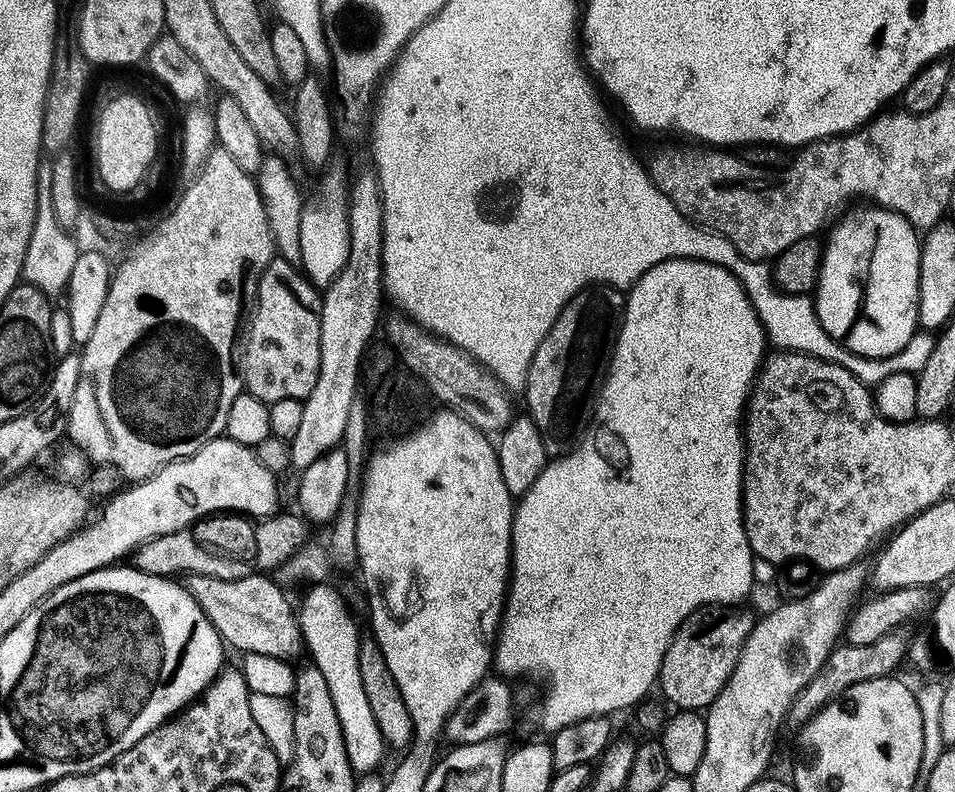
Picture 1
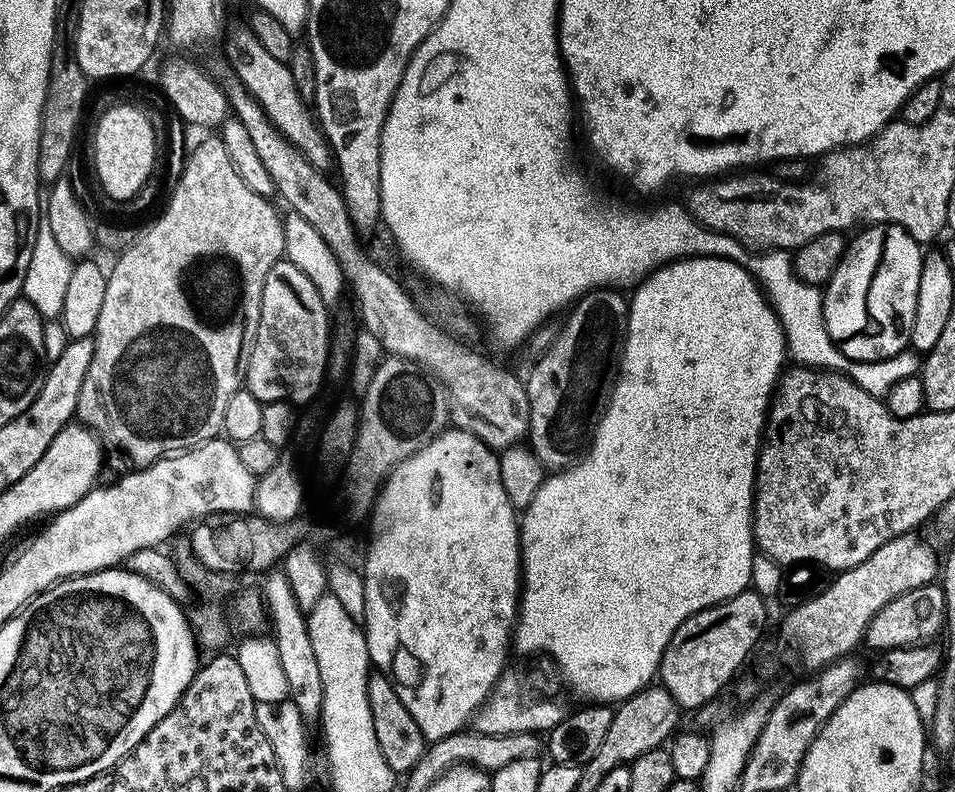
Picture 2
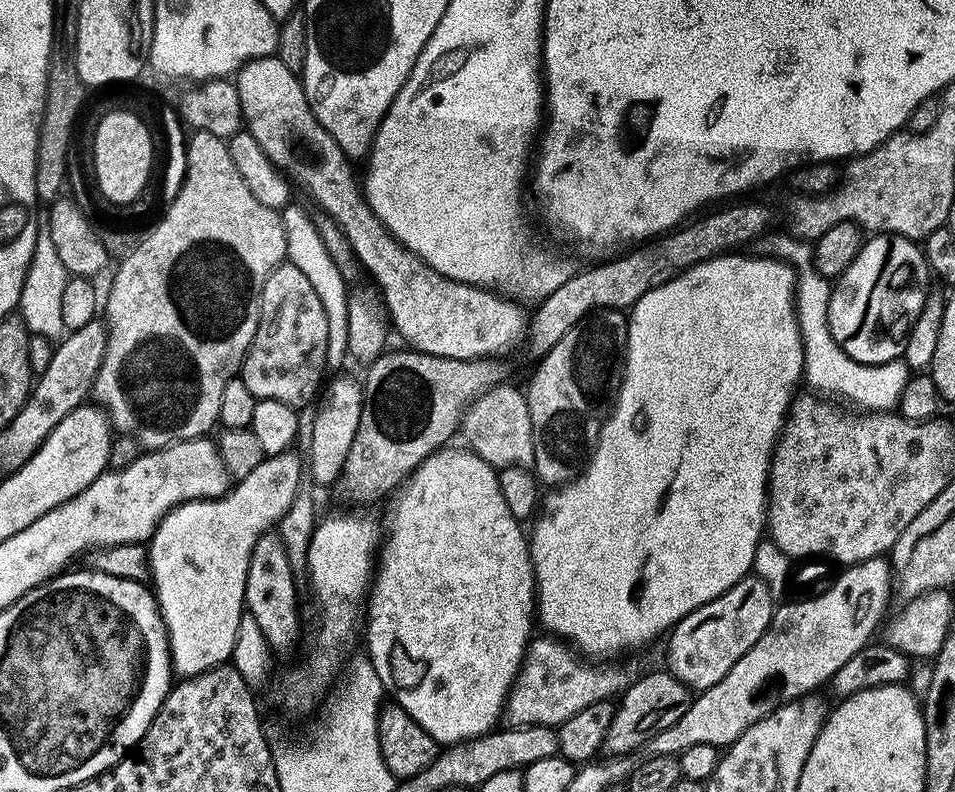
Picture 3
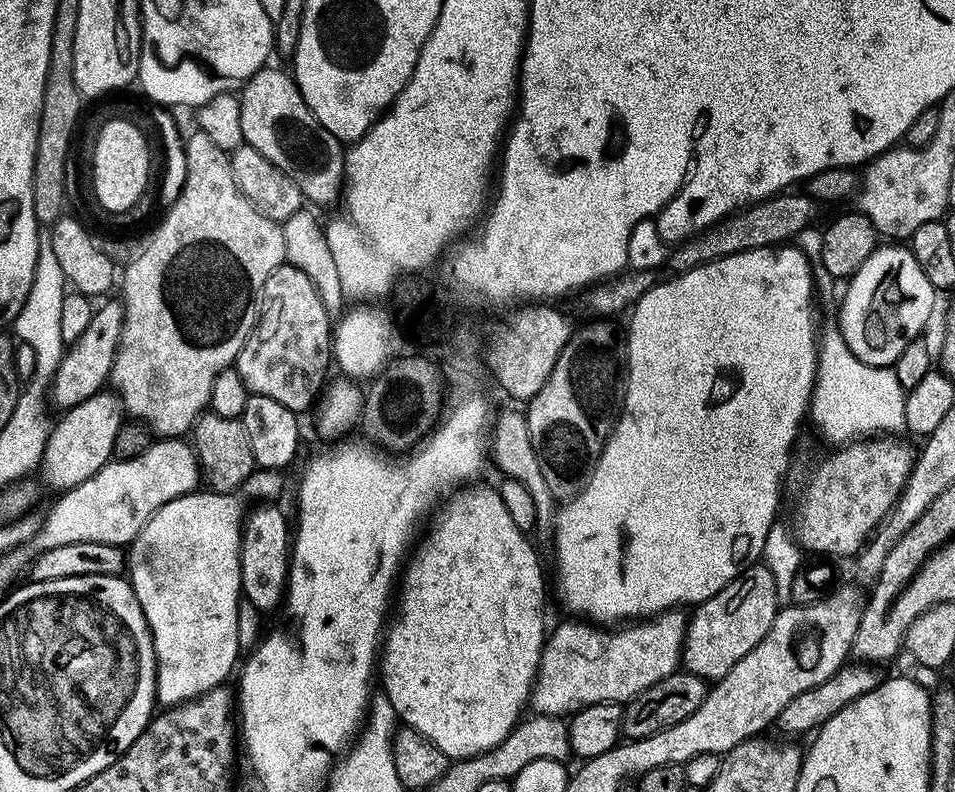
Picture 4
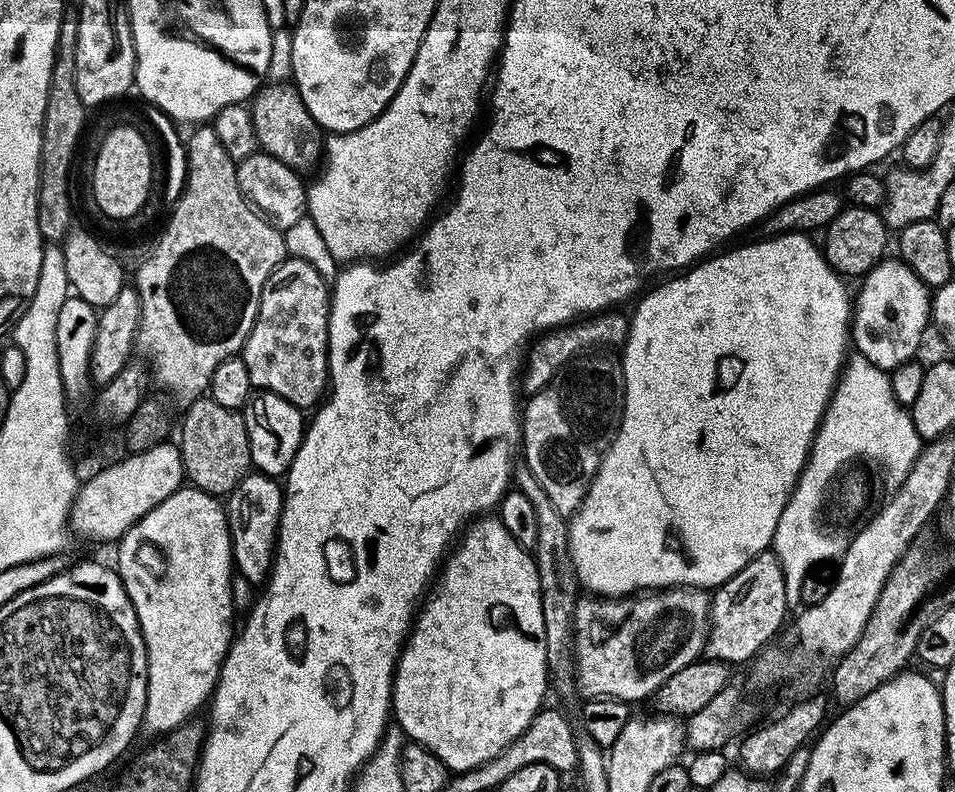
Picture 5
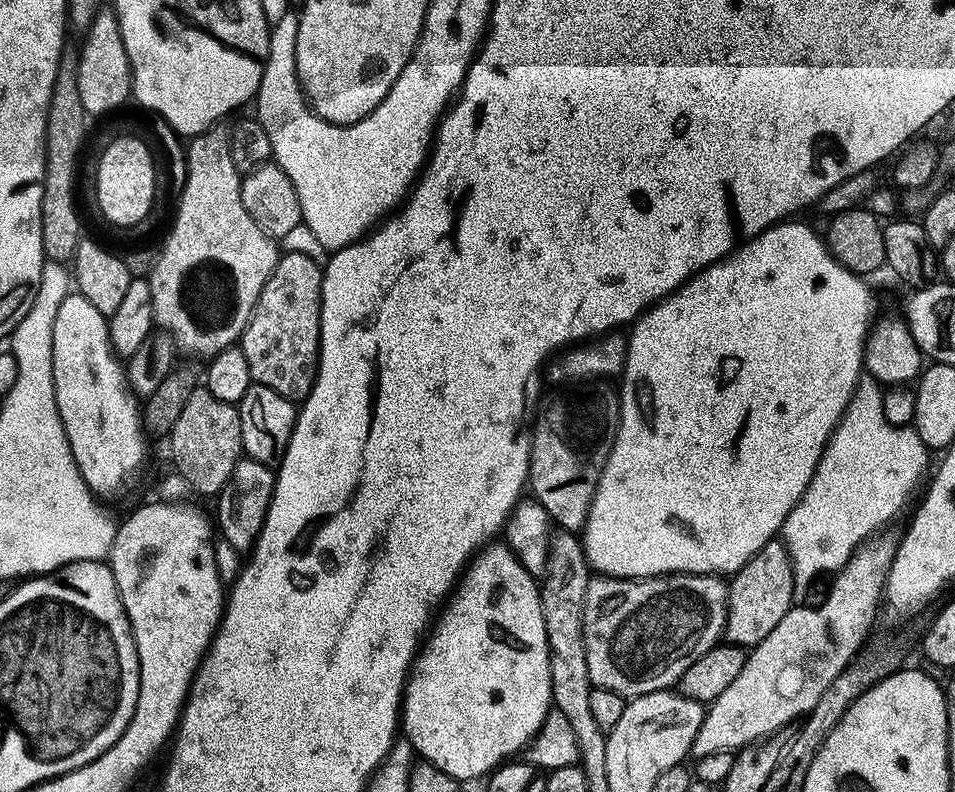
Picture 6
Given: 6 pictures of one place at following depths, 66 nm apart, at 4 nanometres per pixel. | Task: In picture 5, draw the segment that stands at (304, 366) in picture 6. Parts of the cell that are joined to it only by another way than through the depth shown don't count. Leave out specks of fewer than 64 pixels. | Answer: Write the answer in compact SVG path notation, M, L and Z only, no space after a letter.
M285 258L272 271L262 290L258 318L242 349L253 389L278 394L278 398L286 398L286 402L290 402L302 410L315 409L321 403L322 397L329 387L328 315L331 309L329 281L324 280L322 274L318 274L318 270L314 270L314 266L310 266L310 262Z

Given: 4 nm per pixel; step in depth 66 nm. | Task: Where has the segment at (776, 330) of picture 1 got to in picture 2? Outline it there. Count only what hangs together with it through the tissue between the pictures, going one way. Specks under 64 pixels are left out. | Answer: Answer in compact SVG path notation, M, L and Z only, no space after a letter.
M741 247L740 253L734 256L736 263L743 266L756 283L764 290L768 302L780 320L784 330L786 352L792 356L797 365L806 368L818 368L842 372L849 376L855 384L862 386L862 390L871 396L887 397L888 392L902 378L917 375L922 367L922 360L915 351L905 350L894 354L885 360L851 360L842 354L842 350L830 338L824 321L824 294L817 285L808 284L803 278L796 275L796 265L793 257L785 249L773 248L771 250L753 250Z

